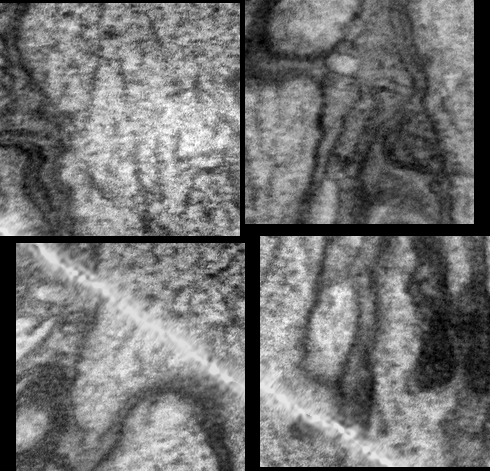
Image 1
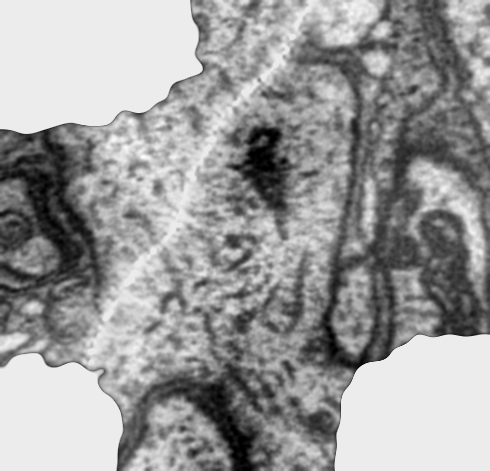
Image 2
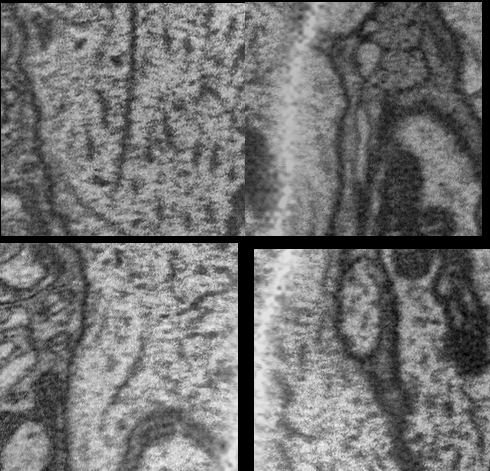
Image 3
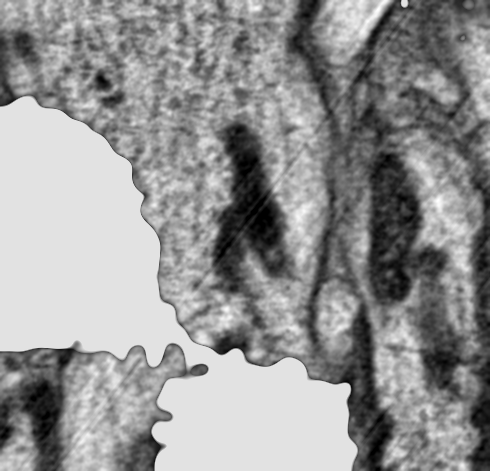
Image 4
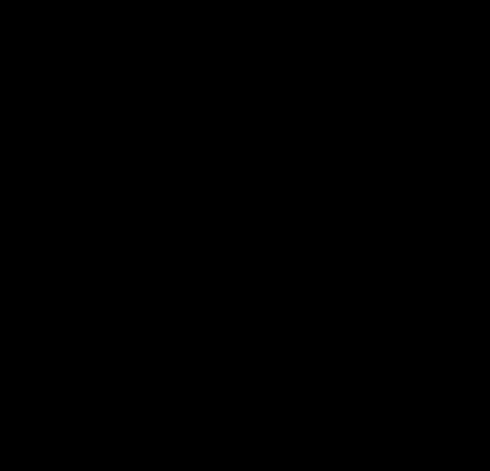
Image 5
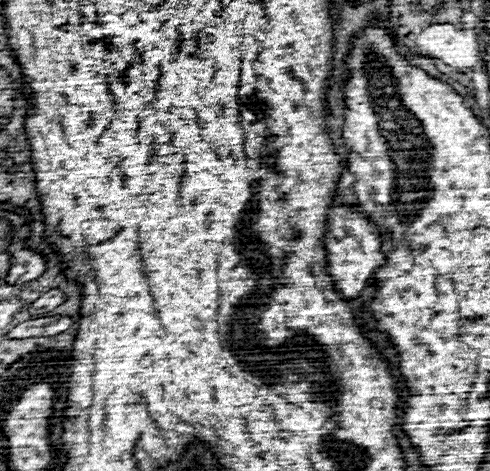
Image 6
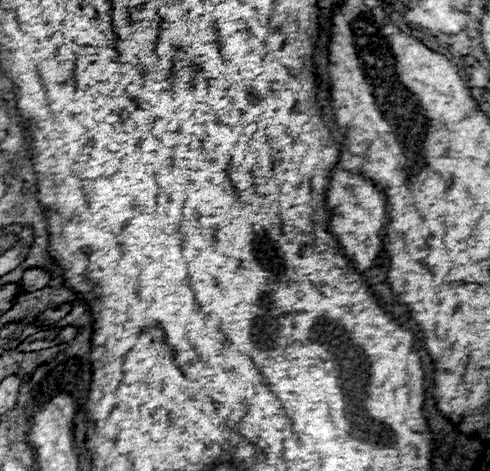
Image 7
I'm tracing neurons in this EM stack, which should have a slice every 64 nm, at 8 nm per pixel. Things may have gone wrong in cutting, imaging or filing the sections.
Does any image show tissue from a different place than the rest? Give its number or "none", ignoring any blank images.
none

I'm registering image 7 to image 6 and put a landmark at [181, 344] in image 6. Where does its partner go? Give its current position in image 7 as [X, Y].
[198, 341]

